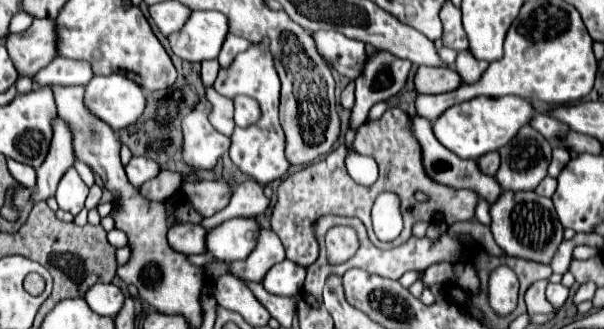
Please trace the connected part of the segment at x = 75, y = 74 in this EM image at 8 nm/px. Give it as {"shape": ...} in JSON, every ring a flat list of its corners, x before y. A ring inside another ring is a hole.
{"shape":[[56,57,48,67,40,69,32,81,36,85,88,85,94,77,88,61,76,61,68,57]]}

